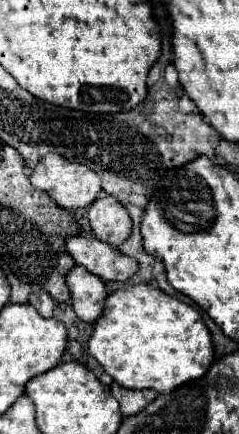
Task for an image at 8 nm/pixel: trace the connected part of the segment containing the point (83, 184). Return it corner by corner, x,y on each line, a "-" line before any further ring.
49,154
33,168
31,184
47,192
59,206
77,210
89,206
101,190
97,172
83,164
73,164
63,156

